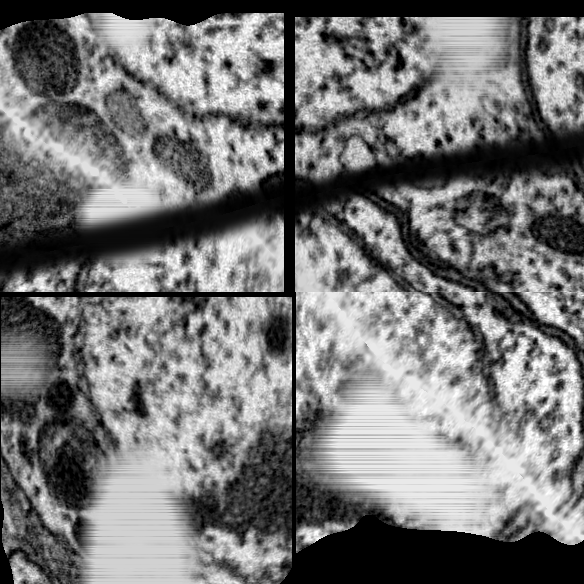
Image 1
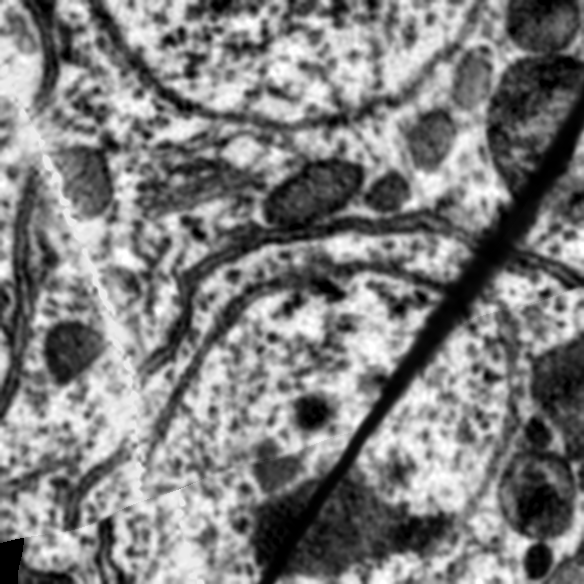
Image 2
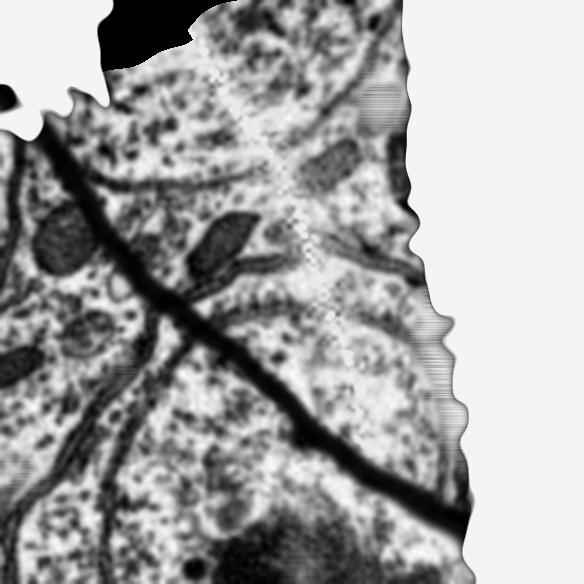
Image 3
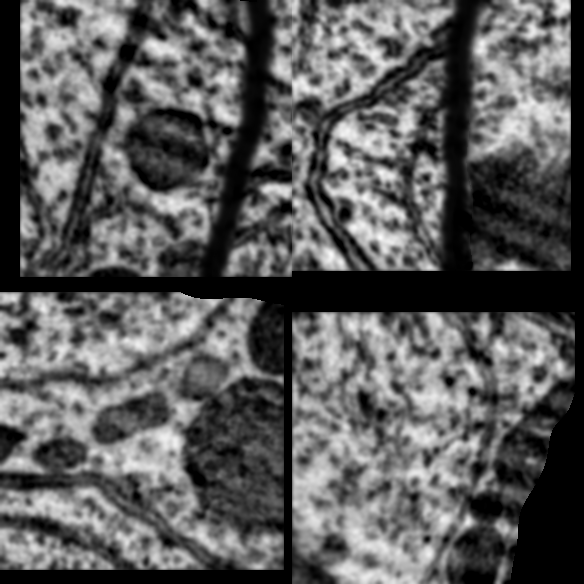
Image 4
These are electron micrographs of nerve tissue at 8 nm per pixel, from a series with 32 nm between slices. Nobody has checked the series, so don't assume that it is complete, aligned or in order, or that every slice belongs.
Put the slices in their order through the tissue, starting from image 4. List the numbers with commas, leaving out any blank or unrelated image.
4, 3, 1, 2

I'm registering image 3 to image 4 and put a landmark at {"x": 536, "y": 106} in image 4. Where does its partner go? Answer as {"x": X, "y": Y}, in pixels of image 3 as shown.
{"x": 282, "y": 460}

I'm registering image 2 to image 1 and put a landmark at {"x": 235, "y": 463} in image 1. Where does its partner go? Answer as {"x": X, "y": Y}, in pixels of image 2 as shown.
{"x": 379, "y": 487}

